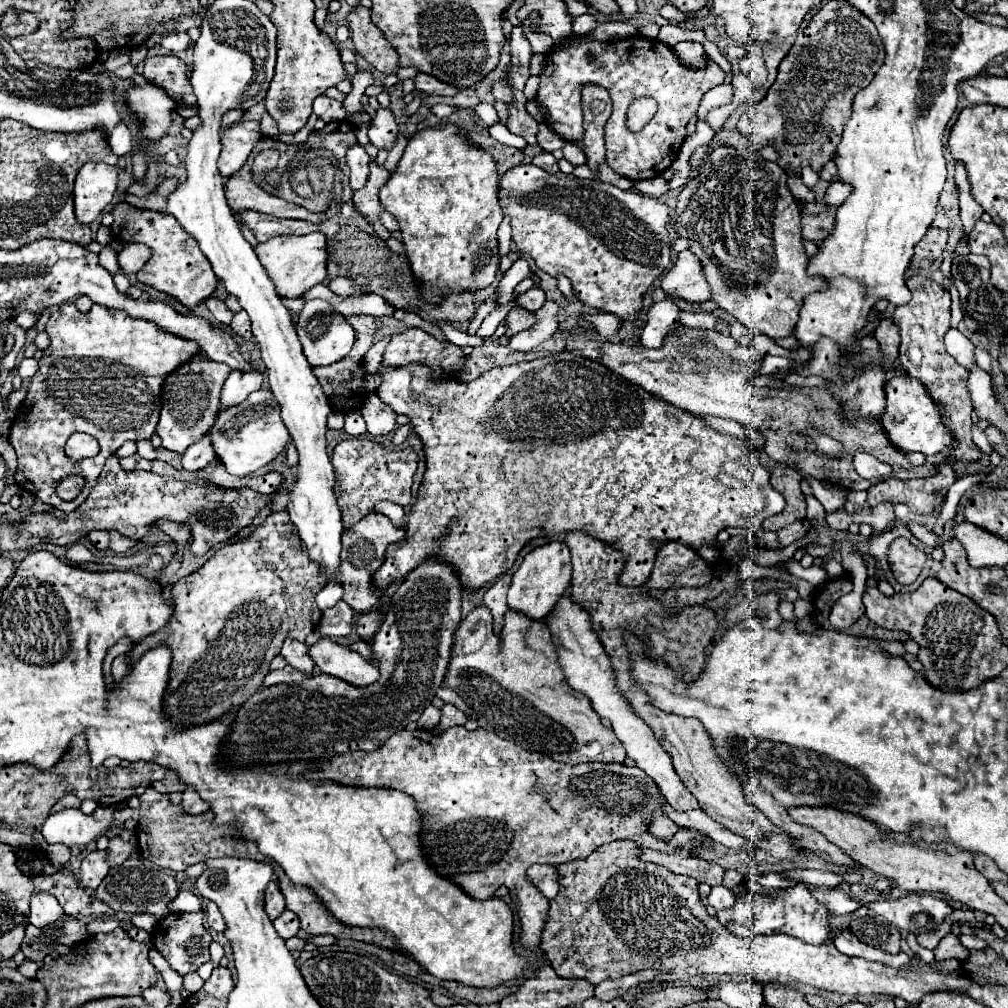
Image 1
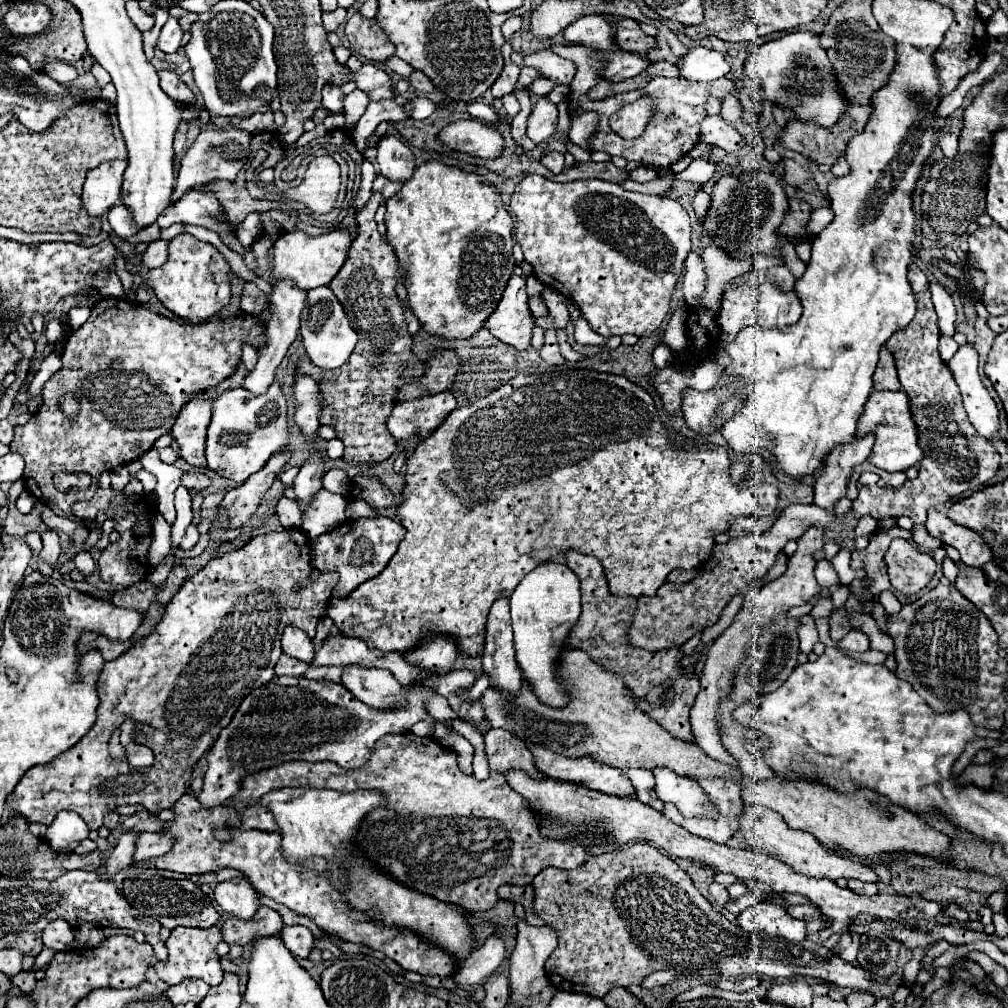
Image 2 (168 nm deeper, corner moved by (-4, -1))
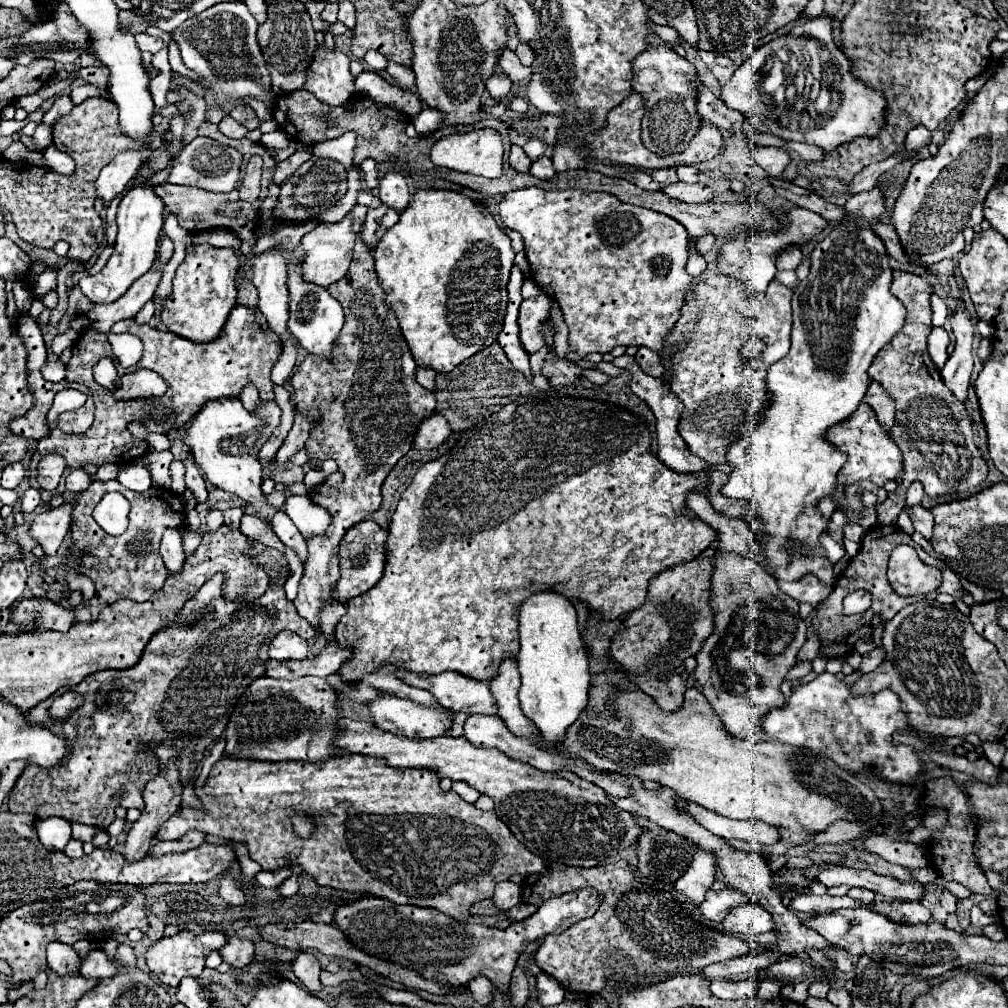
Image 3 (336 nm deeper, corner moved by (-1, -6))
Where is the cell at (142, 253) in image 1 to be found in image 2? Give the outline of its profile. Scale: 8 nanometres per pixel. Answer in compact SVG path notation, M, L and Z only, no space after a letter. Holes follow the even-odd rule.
M158 239L158 241L148 243L146 251L140 257L140 263L144 267L148 267L148 269L154 269L154 267L162 267L162 263L166 261L166 257L168 257L168 243Z

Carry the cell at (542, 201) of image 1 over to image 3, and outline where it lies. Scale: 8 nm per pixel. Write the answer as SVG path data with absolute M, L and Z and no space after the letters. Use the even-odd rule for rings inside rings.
M523 188L523 190L513 190L509 194L503 196L501 204L499 204L499 218L503 222L503 226L521 232L523 240L525 240L525 252L531 264L531 276L537 282L537 286L551 296L565 318L565 324L569 328L569 352L573 356L567 356L567 360L583 360L587 354L599 352L599 354L607 354L611 352L615 346L647 346L655 352L661 352L665 346L665 338L669 336L669 332L673 330L675 322L681 316L681 308L685 304L687 294L691 292L691 288L695 286L695 278L689 276L685 272L685 264L687 264L687 230L673 218L659 214L655 210L647 210L647 208L639 208L639 206L631 206L631 204L623 204L619 198L615 198L613 194L607 192L587 192L587 190L563 190L563 192L547 192L541 188Z

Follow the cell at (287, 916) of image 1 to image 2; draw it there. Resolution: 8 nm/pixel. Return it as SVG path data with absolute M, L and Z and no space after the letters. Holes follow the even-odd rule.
M284 925L280 937L282 937L284 945L292 951L292 955L302 957L302 959L308 957L312 943L314 943L310 929L304 927L304 925Z

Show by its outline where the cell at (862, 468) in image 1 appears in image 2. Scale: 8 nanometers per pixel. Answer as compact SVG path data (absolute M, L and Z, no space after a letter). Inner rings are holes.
M918 265L908 267L908 281L914 289L918 311L916 317L902 329L898 329L888 341L886 347L894 353L898 377L902 389L908 393L912 403L912 413L916 415L916 425L920 427L920 445L924 447L924 459L918 465L918 477L906 481L902 487L878 487L880 477L871 472L863 472L859 482L863 485L858 499L852 503L856 517L872 515L874 519L882 517L900 517L906 515L914 521L914 525L924 525L928 519L928 509L944 505L958 497L960 493L972 489L974 485L984 485L990 481L998 467L1000 457L984 457L980 447L976 445L976 429L966 417L962 407L962 397L958 385L952 377L952 371L942 361L938 353L940 329L938 315L930 299L930 281L920 271ZM946 425L956 425L956 431L946 431Z

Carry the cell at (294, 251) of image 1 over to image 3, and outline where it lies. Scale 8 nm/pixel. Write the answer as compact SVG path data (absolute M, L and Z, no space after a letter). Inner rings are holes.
M353 206L353 210L339 222L339 224L319 224L311 232L307 232L301 240L303 248L303 276L307 282L319 284L319 286L331 286L339 282L351 264L353 258L353 246L357 234L363 230L367 216L367 206Z

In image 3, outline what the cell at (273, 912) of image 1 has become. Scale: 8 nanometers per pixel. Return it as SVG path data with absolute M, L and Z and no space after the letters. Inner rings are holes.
M237 936L229 938L229 942L219 950L223 962L231 964L235 970L247 966L247 964L253 960L253 956L255 956L253 952L255 952L253 942L241 940L241 938L237 938Z

